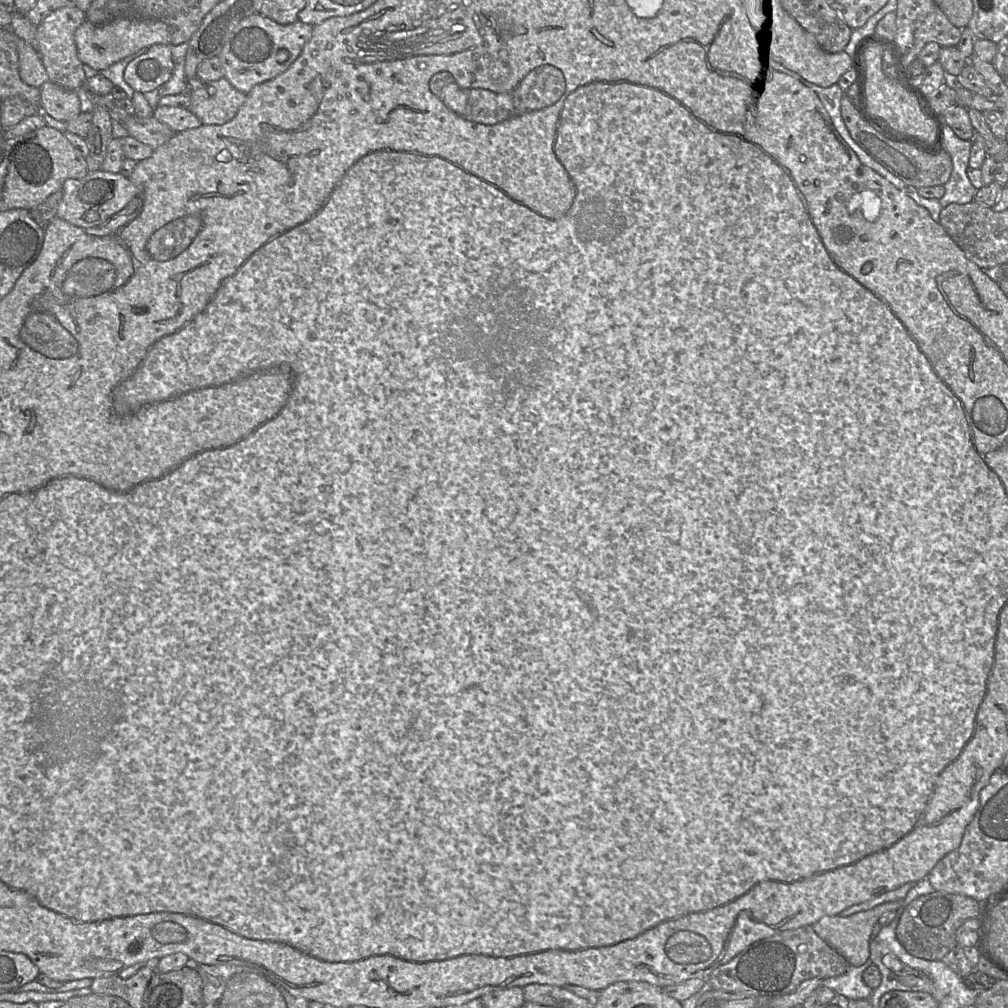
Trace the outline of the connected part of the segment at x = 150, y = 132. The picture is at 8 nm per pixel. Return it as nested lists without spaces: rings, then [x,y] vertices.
[[[130,115],[124,121],[124,126],[130,136],[151,146],[154,150],[166,143],[175,133],[154,116],[141,118],[137,115]]]

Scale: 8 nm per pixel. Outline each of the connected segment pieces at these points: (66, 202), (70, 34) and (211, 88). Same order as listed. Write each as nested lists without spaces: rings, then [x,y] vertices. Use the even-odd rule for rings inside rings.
[[[104,170],[88,172],[81,179],[67,179],[62,187],[63,197],[56,216],[72,225],[91,228],[103,225],[121,211],[137,195],[137,187],[120,172]]]
[[[62,7],[50,14],[36,27],[35,47],[39,52],[49,80],[65,89],[86,87],[87,77],[77,54],[75,32],[86,20],[86,12],[74,7]]]
[[[223,77],[211,82],[194,82],[191,86],[190,111],[195,114],[203,124],[225,124],[232,120],[239,108],[246,100],[245,93],[237,90],[227,78]]]

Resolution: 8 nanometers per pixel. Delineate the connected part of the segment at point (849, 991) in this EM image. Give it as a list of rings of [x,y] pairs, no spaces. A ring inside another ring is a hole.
[[[869,958],[861,966],[850,965],[844,974],[823,979],[822,986],[831,988],[849,1000],[869,999],[873,994],[873,989],[864,982],[863,973],[872,964]]]

